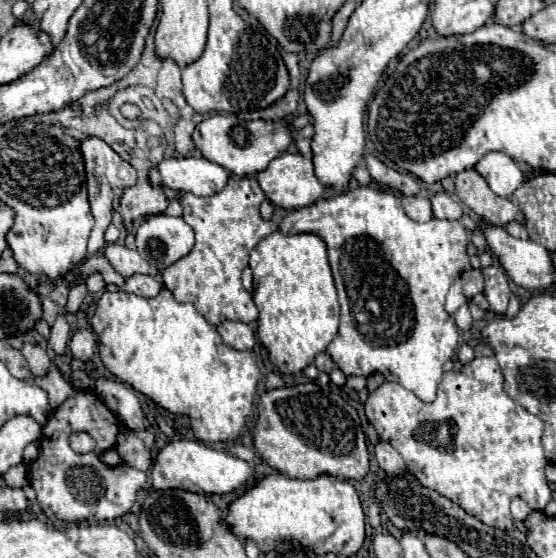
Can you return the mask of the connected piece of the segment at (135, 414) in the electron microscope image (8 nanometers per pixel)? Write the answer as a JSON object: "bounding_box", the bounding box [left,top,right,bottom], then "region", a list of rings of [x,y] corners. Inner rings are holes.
{"bounding_box":[97,378,151,430],"region":[[[99,378],[97,380],[97,396],[103,396],[103,404],[113,412],[119,414],[129,430],[149,430],[151,422],[147,420],[145,412],[141,410],[141,404],[133,392],[133,388],[125,386],[123,382],[117,380],[107,380]]]}

